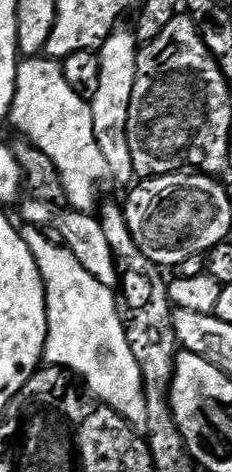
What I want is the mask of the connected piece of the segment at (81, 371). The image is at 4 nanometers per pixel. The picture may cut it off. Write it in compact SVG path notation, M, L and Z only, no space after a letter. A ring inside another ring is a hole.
M27 229L22 232L22 236L37 261L47 294L44 360L78 376L90 394L109 405L132 427L146 428L143 378L137 357L133 357L129 349L127 329L119 316L116 292L88 273L81 261L77 261L65 246L50 243L42 230Z

